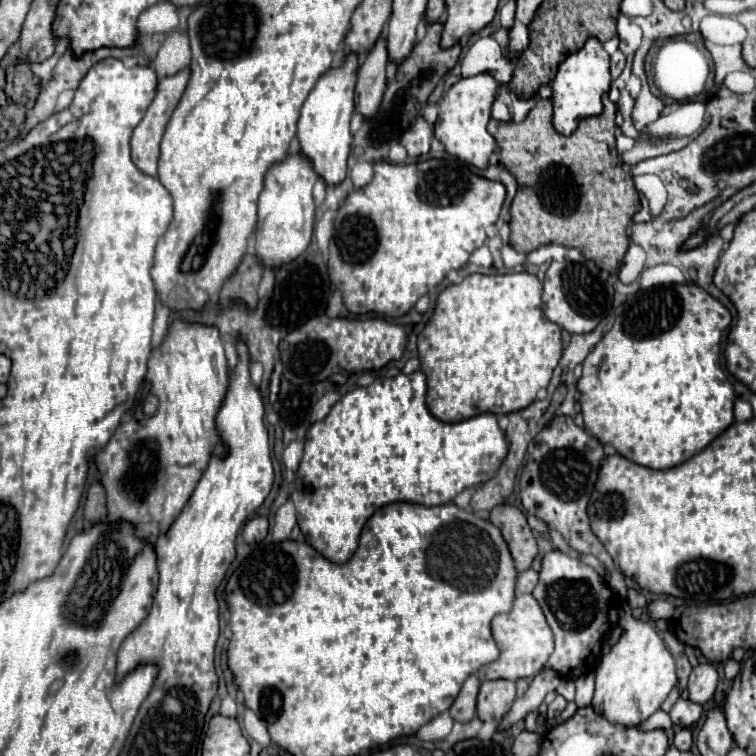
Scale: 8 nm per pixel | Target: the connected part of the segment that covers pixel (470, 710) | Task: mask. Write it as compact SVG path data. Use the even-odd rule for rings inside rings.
M469 676L465 680L459 696L455 698L455 702L453 702L451 710L449 710L453 720L457 720L457 722L471 722L475 718L479 686L481 686L481 680L477 676Z

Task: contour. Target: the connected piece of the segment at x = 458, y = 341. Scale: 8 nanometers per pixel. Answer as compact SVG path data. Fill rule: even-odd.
M529 272L517 274L471 274L461 284L445 288L435 312L419 334L421 372L427 376L427 408L441 422L461 422L477 414L511 414L535 402L537 392L549 386L563 352L561 328L543 314L543 284Z

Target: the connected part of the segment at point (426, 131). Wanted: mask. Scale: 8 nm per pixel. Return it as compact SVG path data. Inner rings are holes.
M417 116L417 120L411 124L411 128L401 136L401 144L405 146L407 154L411 158L419 158L429 152L429 144L433 138L433 126L423 120L423 116Z

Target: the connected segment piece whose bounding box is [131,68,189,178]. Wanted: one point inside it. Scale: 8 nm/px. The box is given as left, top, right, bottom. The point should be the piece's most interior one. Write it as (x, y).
(147, 136)

